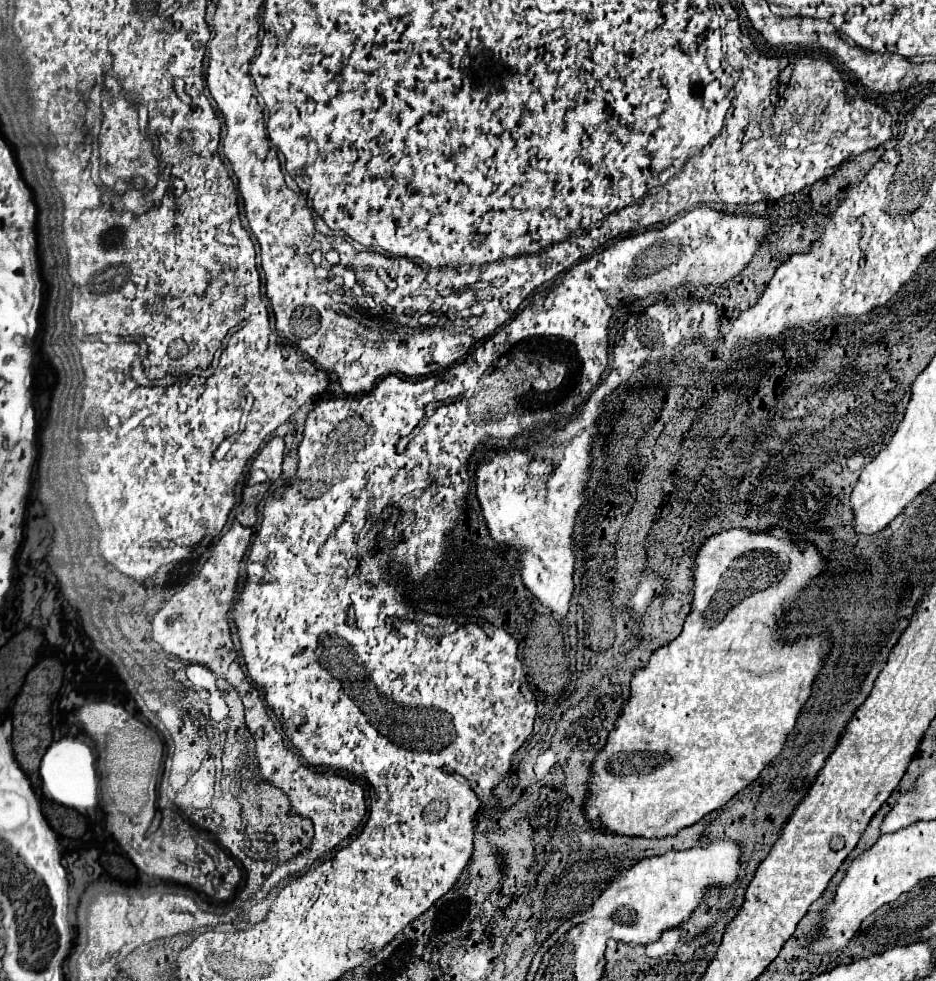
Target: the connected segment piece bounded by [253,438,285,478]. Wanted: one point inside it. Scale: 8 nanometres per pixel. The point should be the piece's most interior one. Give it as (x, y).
(270, 457)

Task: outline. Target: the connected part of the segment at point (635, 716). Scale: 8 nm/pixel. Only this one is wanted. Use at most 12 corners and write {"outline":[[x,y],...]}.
{"outline":[[731,528],[697,556],[589,766],[585,818],[667,838],[783,750],[827,562]]}

